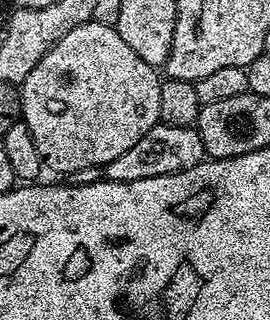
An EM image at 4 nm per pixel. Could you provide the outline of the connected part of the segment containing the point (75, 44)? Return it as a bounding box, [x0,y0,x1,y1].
[21,22,161,174]

